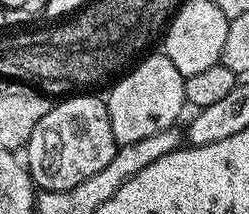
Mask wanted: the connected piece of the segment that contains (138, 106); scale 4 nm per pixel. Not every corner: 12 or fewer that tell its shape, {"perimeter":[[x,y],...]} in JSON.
{"perimeter":[[143,56],[105,98],[119,145],[171,128],[186,78]]}

